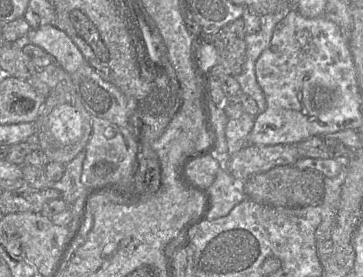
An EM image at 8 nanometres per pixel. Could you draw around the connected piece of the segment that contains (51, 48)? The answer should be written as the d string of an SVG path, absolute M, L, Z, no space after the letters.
M53 24L44 25L38 29L30 29L25 39L43 48L69 74L75 72L86 62L78 47L69 36Z

